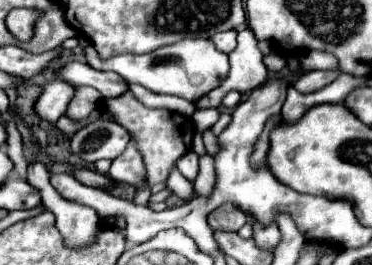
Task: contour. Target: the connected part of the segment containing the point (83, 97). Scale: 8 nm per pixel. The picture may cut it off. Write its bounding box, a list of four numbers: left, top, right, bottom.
[67,86,101,120]

